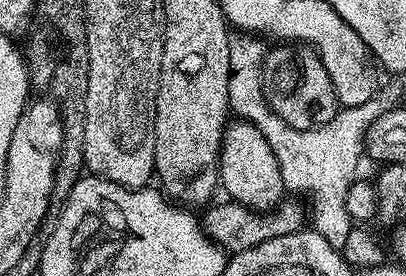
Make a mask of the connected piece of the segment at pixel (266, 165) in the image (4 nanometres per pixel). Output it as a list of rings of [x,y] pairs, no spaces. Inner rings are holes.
[[[228,122],[223,133],[223,148],[219,154],[219,181],[222,190],[227,190],[228,200],[252,207],[254,211],[270,211],[285,198],[285,188],[277,157],[269,149],[269,141],[251,123]]]

